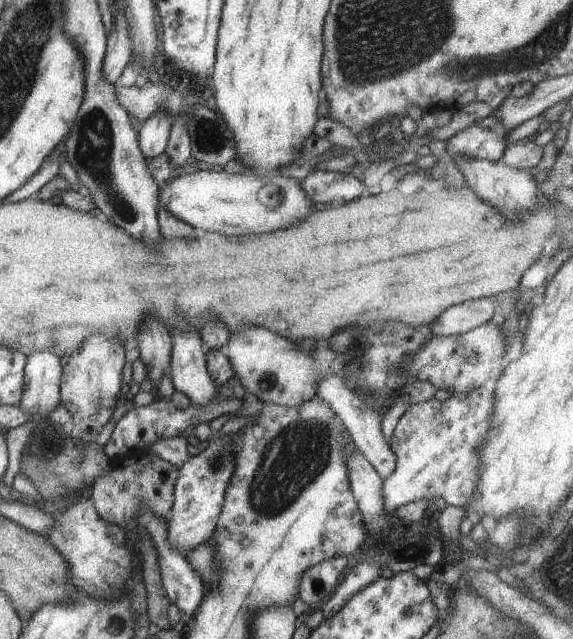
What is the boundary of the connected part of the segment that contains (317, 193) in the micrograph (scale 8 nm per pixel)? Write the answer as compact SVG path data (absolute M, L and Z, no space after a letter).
M312 169L300 181L313 204L338 206L367 194L367 187L350 173Z

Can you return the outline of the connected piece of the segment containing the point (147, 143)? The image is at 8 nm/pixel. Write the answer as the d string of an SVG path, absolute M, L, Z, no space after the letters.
M164 112L150 116L137 131L137 141L144 158L156 158L165 153L172 122Z

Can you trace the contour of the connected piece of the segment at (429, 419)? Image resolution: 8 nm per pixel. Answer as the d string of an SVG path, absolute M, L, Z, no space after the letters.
M485 387L474 389L466 394L451 394L443 402L432 398L426 402L414 403L398 421L391 437L390 446L397 456L396 470L383 480L384 508L394 515L402 504L418 500L443 498L448 505L466 508L466 502L476 494L478 468L480 468L480 442L486 440L490 426L490 416L494 412L494 392Z

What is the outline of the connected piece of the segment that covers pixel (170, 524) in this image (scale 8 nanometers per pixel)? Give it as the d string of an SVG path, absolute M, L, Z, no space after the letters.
M223 431L204 433L202 445L194 450L192 458L179 467L179 475L173 488L173 505L166 518L168 542L183 557L196 546L210 540L214 533L226 490L230 486L234 468L236 468L236 446L232 435Z

